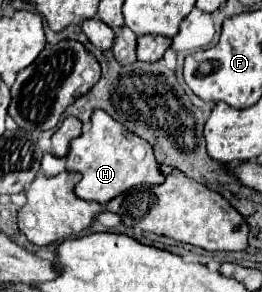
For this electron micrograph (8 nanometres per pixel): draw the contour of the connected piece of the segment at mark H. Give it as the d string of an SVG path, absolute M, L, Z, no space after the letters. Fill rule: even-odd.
M100 109L92 113L92 129L72 139L70 153L66 155L66 169L78 171L82 175L74 187L76 195L100 205L140 183L164 183L164 175L160 173L160 167L154 159L152 145L144 143L144 139L138 135L132 135L122 123L116 123L116 119Z

